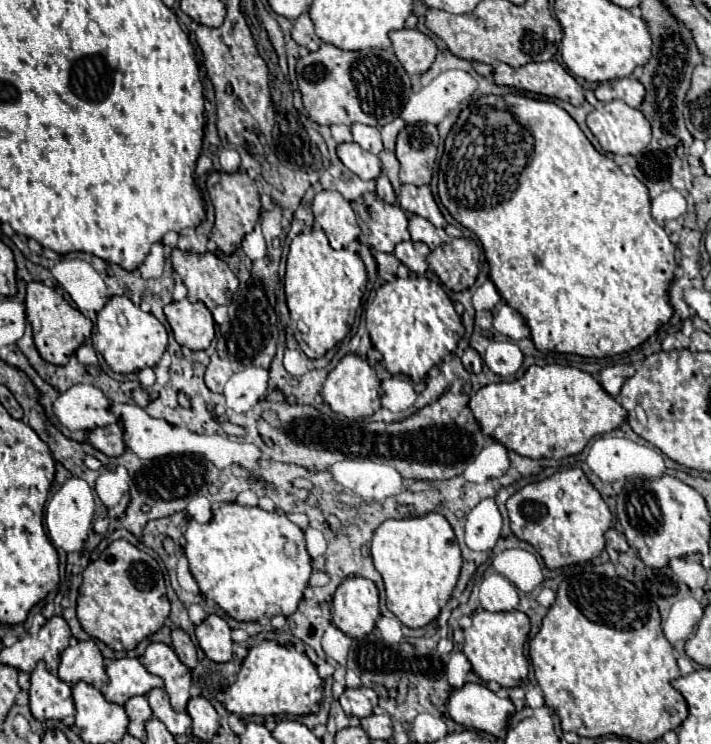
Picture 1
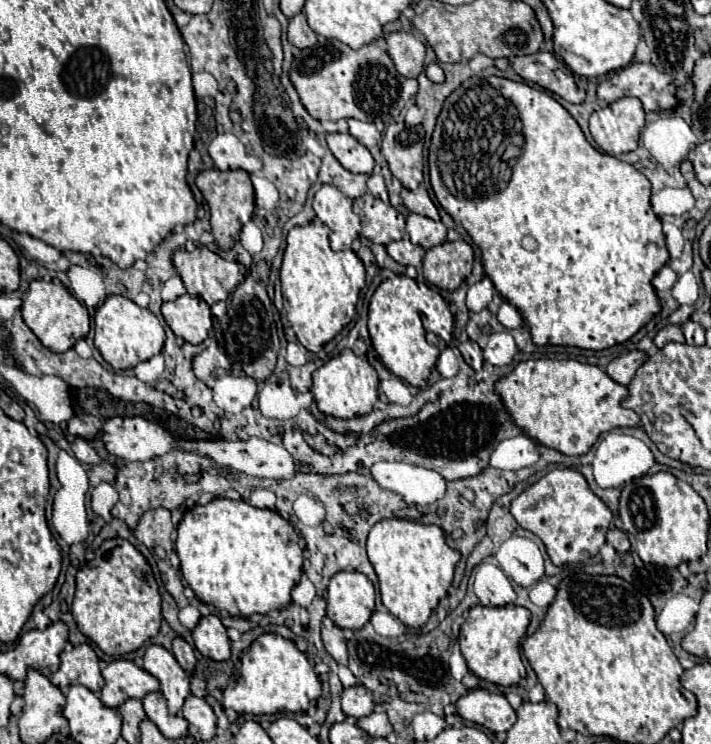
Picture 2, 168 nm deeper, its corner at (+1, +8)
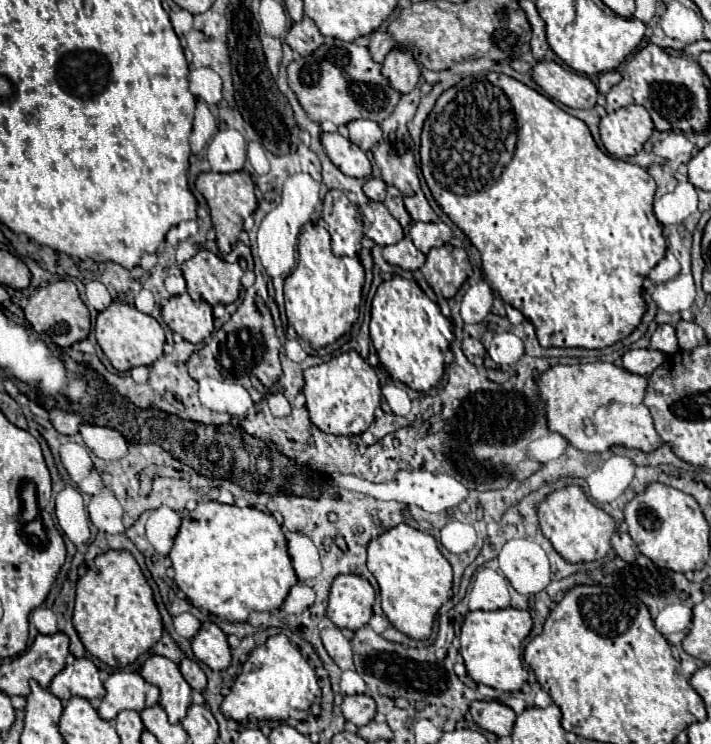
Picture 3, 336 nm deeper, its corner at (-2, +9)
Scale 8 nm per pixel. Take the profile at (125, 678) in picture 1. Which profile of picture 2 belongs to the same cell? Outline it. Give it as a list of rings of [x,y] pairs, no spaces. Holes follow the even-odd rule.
[[[115,659],[111,663],[101,663],[101,673],[105,677],[105,685],[101,689],[101,701],[103,705],[113,709],[117,709],[131,697],[143,699],[147,693],[159,689],[159,681],[129,659]]]

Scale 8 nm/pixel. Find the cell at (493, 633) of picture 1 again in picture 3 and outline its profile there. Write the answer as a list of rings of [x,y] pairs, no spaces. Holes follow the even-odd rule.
[[[504,608],[494,612],[468,612],[460,632],[460,654],[468,676],[476,684],[486,684],[502,692],[516,692],[528,678],[522,666],[522,642],[532,630],[532,618],[528,610]]]

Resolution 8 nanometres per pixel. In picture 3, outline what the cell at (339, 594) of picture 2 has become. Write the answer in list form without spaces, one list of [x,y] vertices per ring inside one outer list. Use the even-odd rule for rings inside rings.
[[[340,574],[330,588],[326,616],[338,626],[352,632],[368,624],[376,592],[370,582],[356,574]]]

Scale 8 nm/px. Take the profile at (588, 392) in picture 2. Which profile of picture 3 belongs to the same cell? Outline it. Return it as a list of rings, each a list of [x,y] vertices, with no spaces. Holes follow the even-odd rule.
[[[610,362],[552,366],[538,378],[540,396],[546,402],[548,426],[562,434],[572,446],[584,452],[606,452],[614,446],[624,446],[650,454],[662,446],[662,438],[654,430],[652,416],[644,404],[648,376],[632,374]]]

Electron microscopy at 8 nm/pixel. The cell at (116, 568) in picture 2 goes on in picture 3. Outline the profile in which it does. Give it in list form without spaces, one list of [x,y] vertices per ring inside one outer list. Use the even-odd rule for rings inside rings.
[[[112,550],[98,556],[88,572],[78,580],[72,622],[86,652],[112,668],[132,664],[162,636],[162,618],[154,604],[152,588],[132,554],[124,550]]]

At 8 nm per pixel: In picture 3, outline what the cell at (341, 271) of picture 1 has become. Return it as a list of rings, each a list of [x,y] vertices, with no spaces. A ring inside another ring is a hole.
[[[310,224],[298,238],[298,264],[284,282],[288,324],[302,340],[319,350],[336,342],[358,320],[358,304],[362,300],[364,268],[358,258],[334,256],[330,250],[330,234],[320,224]]]

